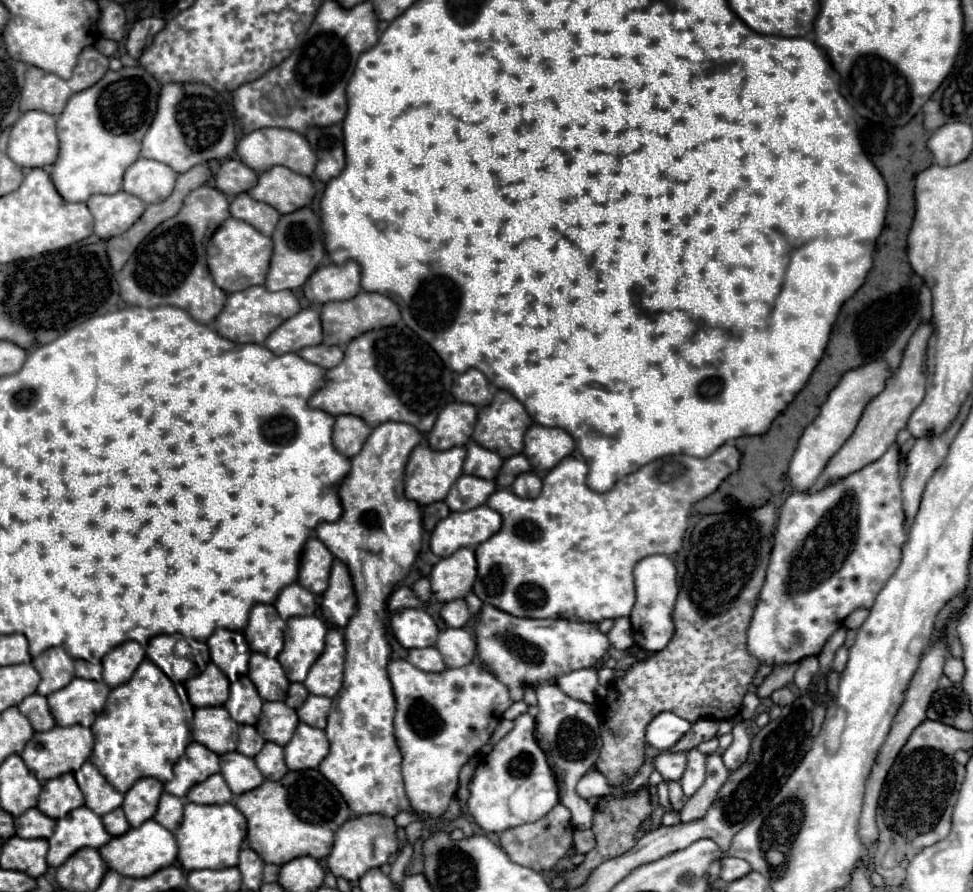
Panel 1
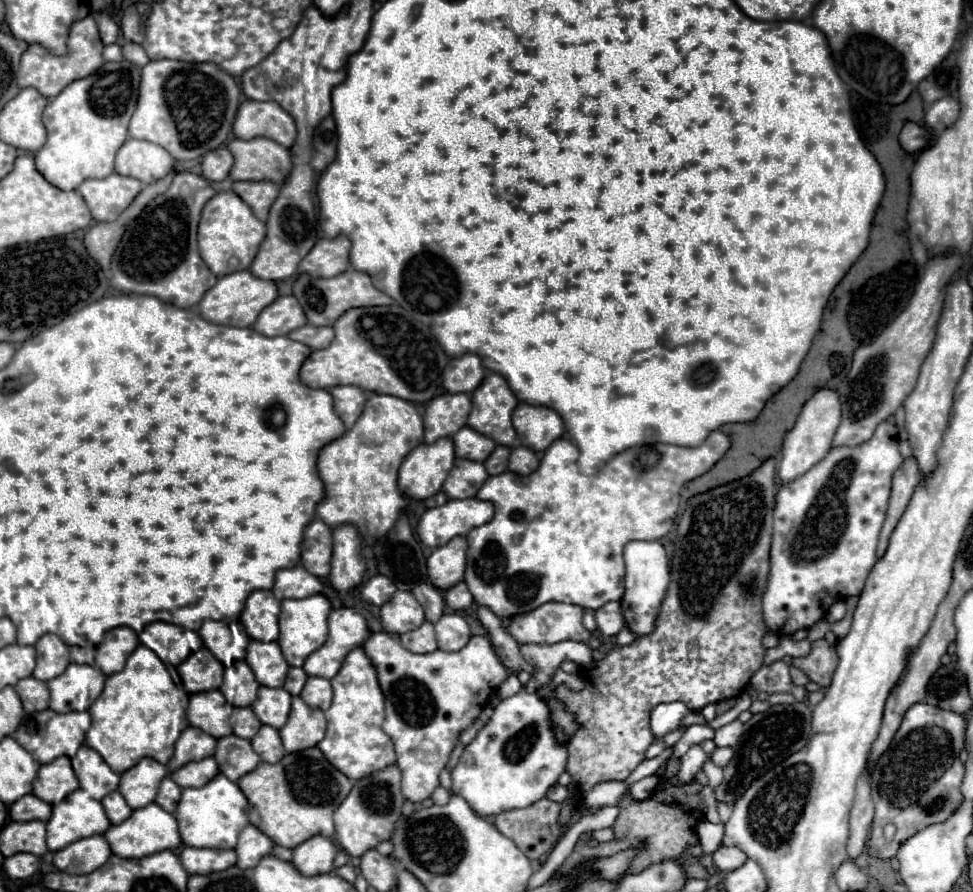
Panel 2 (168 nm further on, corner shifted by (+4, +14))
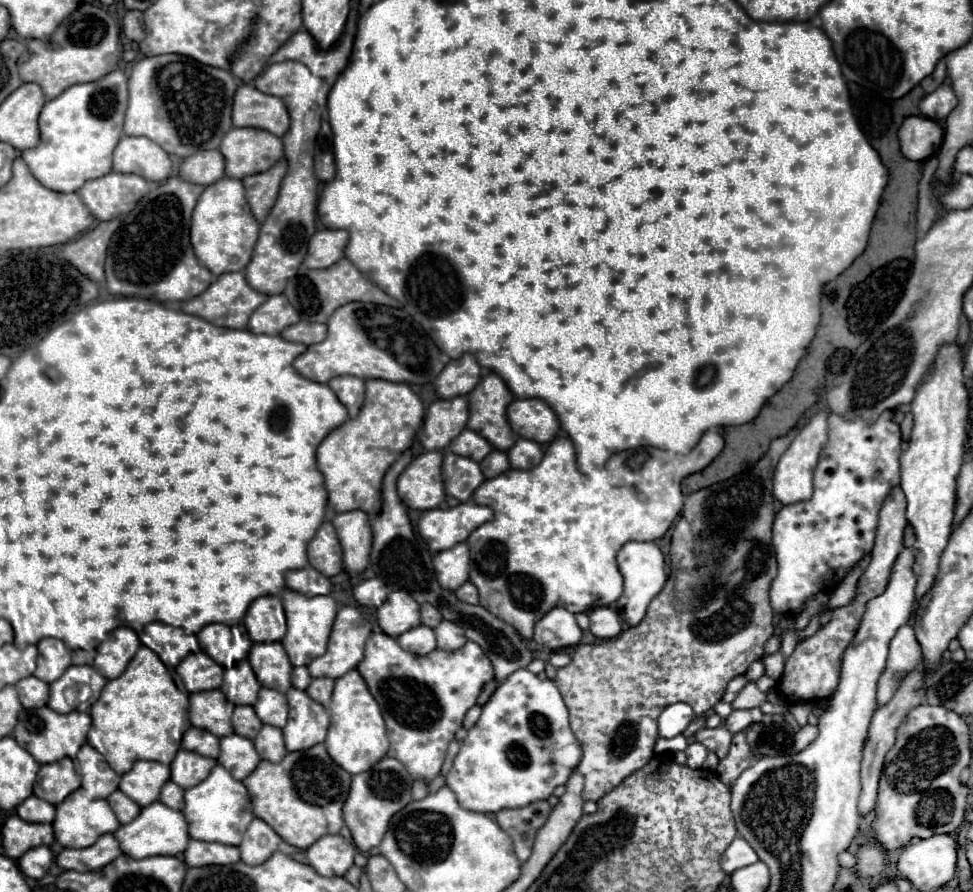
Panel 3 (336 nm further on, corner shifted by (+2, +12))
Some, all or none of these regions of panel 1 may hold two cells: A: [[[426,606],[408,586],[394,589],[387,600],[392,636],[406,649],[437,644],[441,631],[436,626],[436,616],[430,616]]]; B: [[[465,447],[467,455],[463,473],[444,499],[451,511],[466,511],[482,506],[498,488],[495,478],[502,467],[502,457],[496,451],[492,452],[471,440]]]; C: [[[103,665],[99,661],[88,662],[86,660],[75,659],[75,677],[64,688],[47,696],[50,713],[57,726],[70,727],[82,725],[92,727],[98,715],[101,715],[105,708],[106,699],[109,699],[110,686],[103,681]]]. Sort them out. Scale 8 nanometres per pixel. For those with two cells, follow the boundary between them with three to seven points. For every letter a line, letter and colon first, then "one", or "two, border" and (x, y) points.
A: two, border (425, 607), (405, 607), (389, 614)
B: two, border (463, 473), (477, 475), (494, 481)
C: two, border (75, 677), (89, 679), (102, 681)

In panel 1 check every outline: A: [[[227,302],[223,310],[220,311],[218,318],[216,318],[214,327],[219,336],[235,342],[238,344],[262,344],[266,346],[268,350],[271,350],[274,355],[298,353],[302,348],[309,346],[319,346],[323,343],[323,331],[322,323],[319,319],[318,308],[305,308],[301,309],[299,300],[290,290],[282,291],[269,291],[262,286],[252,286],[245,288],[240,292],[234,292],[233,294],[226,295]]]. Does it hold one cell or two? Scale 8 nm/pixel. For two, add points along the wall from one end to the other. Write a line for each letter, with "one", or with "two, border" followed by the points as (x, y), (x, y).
A: two, border (300, 308), (279, 324), (265, 338), (263, 345)

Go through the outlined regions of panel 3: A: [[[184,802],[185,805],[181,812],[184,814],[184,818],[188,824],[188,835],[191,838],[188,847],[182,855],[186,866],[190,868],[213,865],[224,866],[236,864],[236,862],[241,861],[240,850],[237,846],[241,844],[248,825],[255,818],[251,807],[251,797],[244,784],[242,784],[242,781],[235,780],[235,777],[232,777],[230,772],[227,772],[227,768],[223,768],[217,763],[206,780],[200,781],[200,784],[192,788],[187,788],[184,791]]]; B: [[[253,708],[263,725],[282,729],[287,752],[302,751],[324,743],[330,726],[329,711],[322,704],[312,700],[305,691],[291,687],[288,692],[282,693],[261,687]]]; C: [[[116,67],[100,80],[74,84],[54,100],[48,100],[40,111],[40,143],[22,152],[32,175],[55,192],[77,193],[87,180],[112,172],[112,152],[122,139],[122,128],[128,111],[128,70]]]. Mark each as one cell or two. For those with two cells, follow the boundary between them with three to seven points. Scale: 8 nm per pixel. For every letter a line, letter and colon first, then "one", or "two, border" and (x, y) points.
A: two, border (191, 839), (215, 841), (236, 847)
B: two, border (285, 693), (288, 712), (283, 728)
C: one

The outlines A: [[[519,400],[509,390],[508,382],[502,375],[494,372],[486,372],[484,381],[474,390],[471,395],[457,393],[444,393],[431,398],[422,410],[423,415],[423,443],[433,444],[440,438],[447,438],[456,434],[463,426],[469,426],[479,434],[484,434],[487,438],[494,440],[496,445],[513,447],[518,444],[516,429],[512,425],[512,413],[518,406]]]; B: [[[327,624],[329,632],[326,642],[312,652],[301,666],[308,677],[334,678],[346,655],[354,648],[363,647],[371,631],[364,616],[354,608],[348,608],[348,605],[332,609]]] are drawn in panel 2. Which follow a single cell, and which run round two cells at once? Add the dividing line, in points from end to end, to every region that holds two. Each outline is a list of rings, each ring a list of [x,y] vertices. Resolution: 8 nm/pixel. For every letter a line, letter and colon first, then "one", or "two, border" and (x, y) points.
A: two, border (471, 395), (471, 410), (466, 419), (467, 424)
B: one

